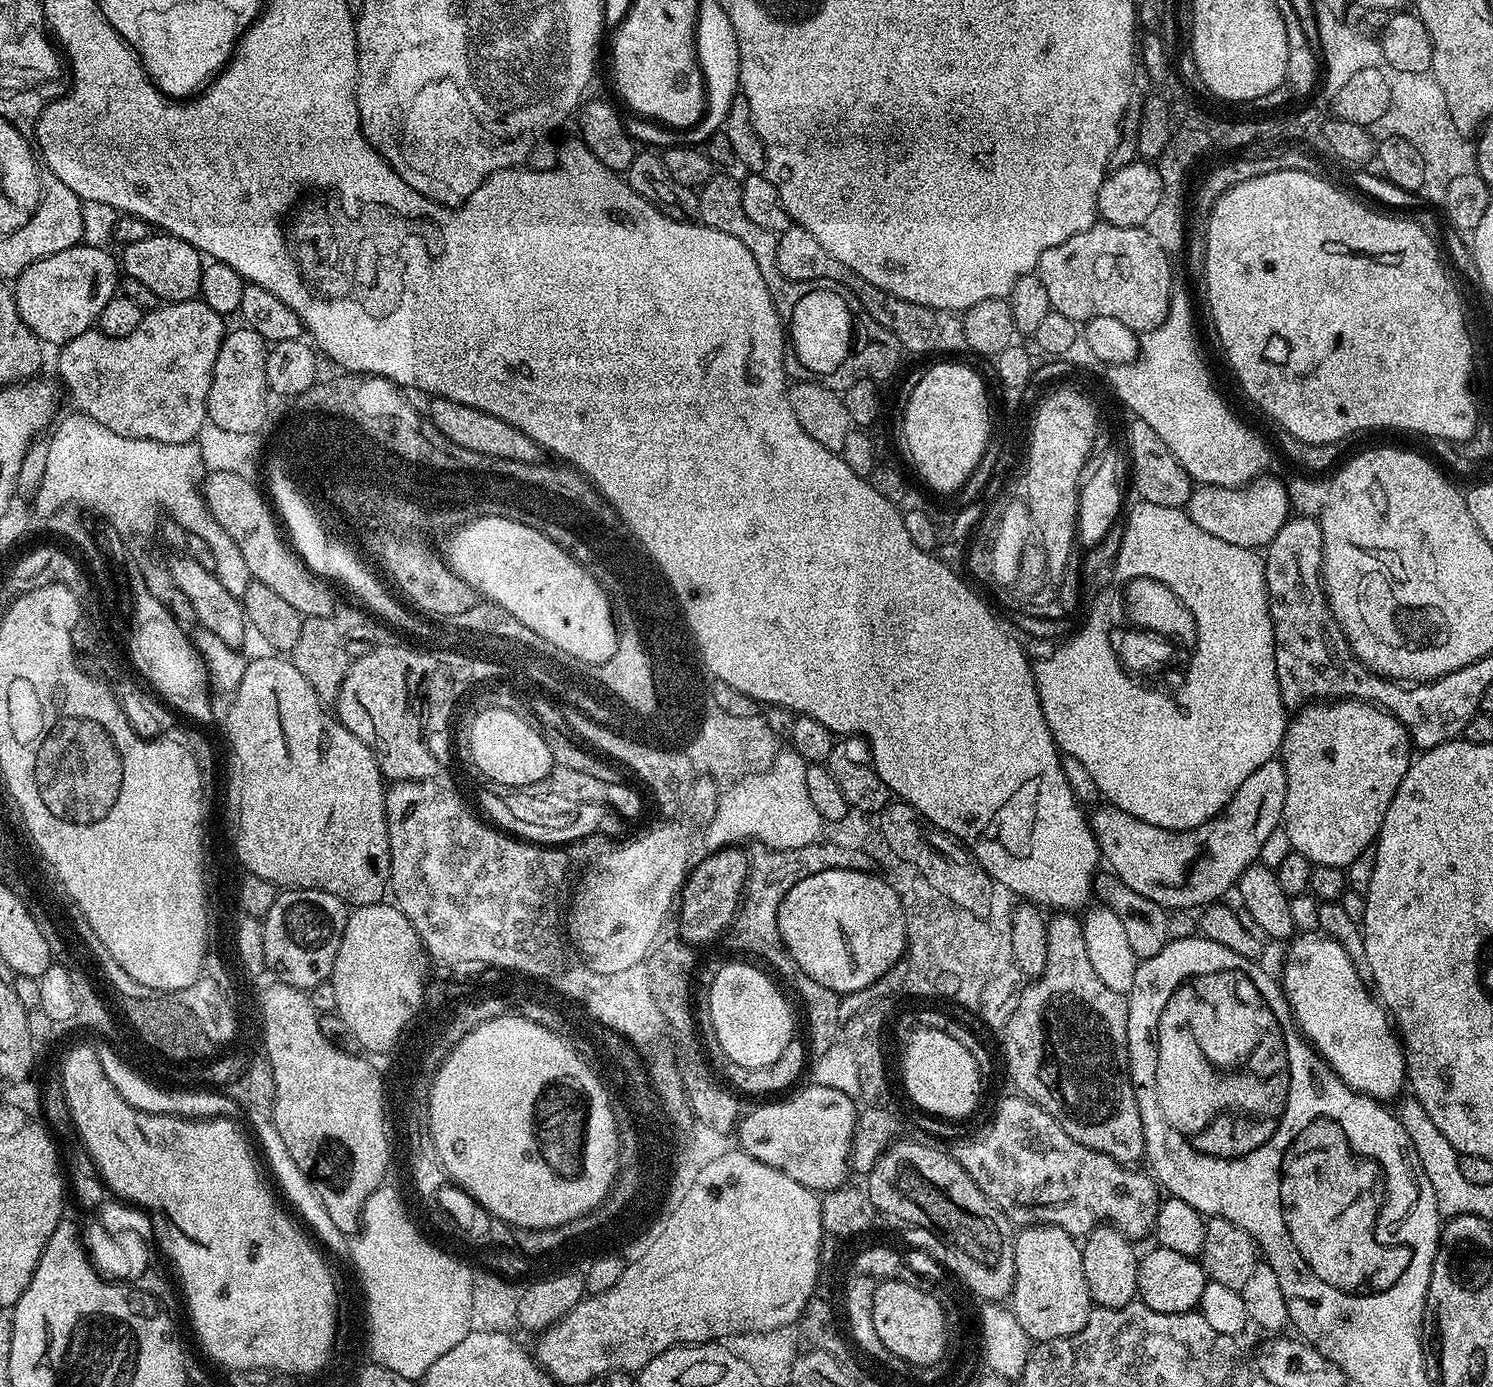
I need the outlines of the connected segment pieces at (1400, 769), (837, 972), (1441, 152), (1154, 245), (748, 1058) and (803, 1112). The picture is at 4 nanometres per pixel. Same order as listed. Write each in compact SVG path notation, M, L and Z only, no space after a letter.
M1330 700L1327 702L1313 702L1305 704L1303 708L1295 713L1296 716L1287 721L1284 729L1284 743L1280 745L1278 753L1279 759L1284 761L1284 769L1286 770L1286 806L1284 807L1284 819L1282 821L1283 830L1289 836L1291 851L1302 854L1307 860L1312 861L1313 865L1321 864L1322 866L1334 866L1335 868L1347 869L1350 862L1354 862L1354 858L1358 858L1358 854L1362 854L1362 850L1373 847L1374 841L1380 835L1380 827L1386 818L1386 810L1390 810L1390 802L1394 802L1394 794L1398 794L1398 786L1402 786L1402 778L1406 778L1406 770L1411 766L1414 759L1414 745L1408 736L1408 732L1402 726L1402 722L1398 722L1398 718L1394 718L1384 708L1379 708L1376 704L1367 704L1365 700Z
M832 868L794 884L782 898L777 930L802 970L839 994L860 991L878 982L908 947L906 918L900 895L875 871Z
M1431 72L1422 74L1399 73L1398 79L1390 90L1390 106L1386 117L1386 124L1389 124L1391 135L1406 138L1418 154L1422 154L1422 162L1426 166L1426 181L1433 184L1437 190L1447 188L1448 183L1462 174L1470 174L1476 171L1476 145L1465 133L1454 126L1454 118L1450 118L1450 110L1446 110L1446 98L1438 86L1438 82L1432 77Z
M1097 222L1086 230L1074 234L1066 242L1062 242L1058 246L1050 246L1050 250L1046 250L1046 254L1042 254L1042 258L1036 267L1036 272L1040 277L1042 286L1046 286L1046 294L1052 303L1052 311L1058 314L1066 314L1066 318L1077 322L1086 322L1090 318L1098 318L1099 316L1102 318L1118 318L1118 322L1122 322L1122 326L1130 326L1130 330L1143 334L1162 326L1162 322L1168 316L1168 307L1172 301L1172 281L1174 279L1172 264L1173 261L1163 252L1163 248L1158 244L1157 239L1152 238L1143 226L1131 228L1130 226L1114 226L1113 224Z
M724 962L714 984L706 988L708 1020L712 1023L716 1044L736 1068L770 1066L794 1038L792 1031L796 1028L796 1020L787 998L780 993L781 985L771 975L768 977L763 967L760 968Z
M813 1082L807 1084L801 1092L793 1091L787 1098L777 1099L780 1100L777 1104L764 1104L753 1112L743 1113L743 1149L746 1154L750 1154L750 1158L758 1158L758 1162L766 1162L766 1166L782 1170L786 1178L794 1178L794 1182L806 1186L811 1192L823 1194L845 1187L847 1180L844 1179L850 1176L848 1156L852 1152L852 1135L856 1129L858 1107L853 1097L840 1090Z

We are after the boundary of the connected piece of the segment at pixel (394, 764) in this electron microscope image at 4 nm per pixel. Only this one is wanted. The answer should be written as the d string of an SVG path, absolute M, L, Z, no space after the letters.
M375 646L369 647L366 654L355 657L349 663L348 673L334 701L335 715L345 726L353 723L352 712L366 715L362 724L353 727L353 732L375 753L380 775L392 782L430 780L437 775L436 760L428 749L429 741L421 736L417 727L411 696L412 688L416 688L416 680L420 680L420 672L424 672L424 668L428 668L424 660L408 658L404 652L398 654L398 648L382 653Z

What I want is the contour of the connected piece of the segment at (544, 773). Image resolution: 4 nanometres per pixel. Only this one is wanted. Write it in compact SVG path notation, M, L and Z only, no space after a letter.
M477 711L468 727L467 755L476 764L479 775L506 786L530 786L546 778L554 767L550 747L535 725L521 726L506 718L504 712Z

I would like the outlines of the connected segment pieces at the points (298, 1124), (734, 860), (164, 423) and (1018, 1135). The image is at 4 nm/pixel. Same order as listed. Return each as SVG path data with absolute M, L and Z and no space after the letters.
M289 984L272 988L265 1000L268 1045L275 1069L272 1072L272 1122L286 1148L307 1176L322 1206L339 1230L352 1234L360 1227L359 1202L371 1191L383 1171L385 1161L384 1127L381 1127L380 1083L372 1068L360 1060L339 1057L321 1040L317 1029L320 1016L307 991Z
M739 847L721 848L719 851L709 853L690 870L681 888L679 901L680 932L679 937L693 946L706 944L714 938L719 939L735 919L742 898L742 891L747 885L749 857Z
M197 298L170 304L161 303L153 312L145 312L138 330L126 338L114 338L93 330L83 332L60 352L60 376L83 415L102 422L106 430L122 434L122 438L153 440L167 444L190 444L203 430L208 420L208 395L214 374L214 362L226 335L225 317L218 315L204 301Z
M1011 1094L996 1108L996 1113L992 1116L992 1121L984 1128L984 1133L980 1137L968 1136L965 1140L960 1140L956 1145L950 1148L956 1161L962 1166L962 1170L966 1170L966 1174L970 1174L970 1178L974 1178L974 1182L978 1186L978 1190L982 1190L982 1194L986 1194L986 1198L990 1198L990 1202L994 1202L994 1206L998 1206L998 1210L1002 1210L1008 1215L1008 1219L1016 1226L1031 1226L1033 1224L1049 1224L1050 1226L1058 1226L1062 1230L1066 1230L1074 1238L1083 1238L1095 1228L1111 1225L1118 1231L1124 1233L1129 1238L1137 1238L1136 1236L1144 1236L1153 1231L1156 1226L1156 1215L1162 1203L1162 1192L1158 1187L1157 1181L1153 1179L1147 1171L1139 1172L1141 1169L1136 1166L1127 1164L1119 1164L1114 1158L1110 1158L1101 1152L1090 1150L1086 1146L1082 1146L1078 1142L1074 1142L1074 1138L1070 1138L1070 1134L1066 1134L1066 1130L1062 1130L1062 1126L1049 1114L1046 1110L1042 1110L1033 1102L1026 1100L1019 1094Z

